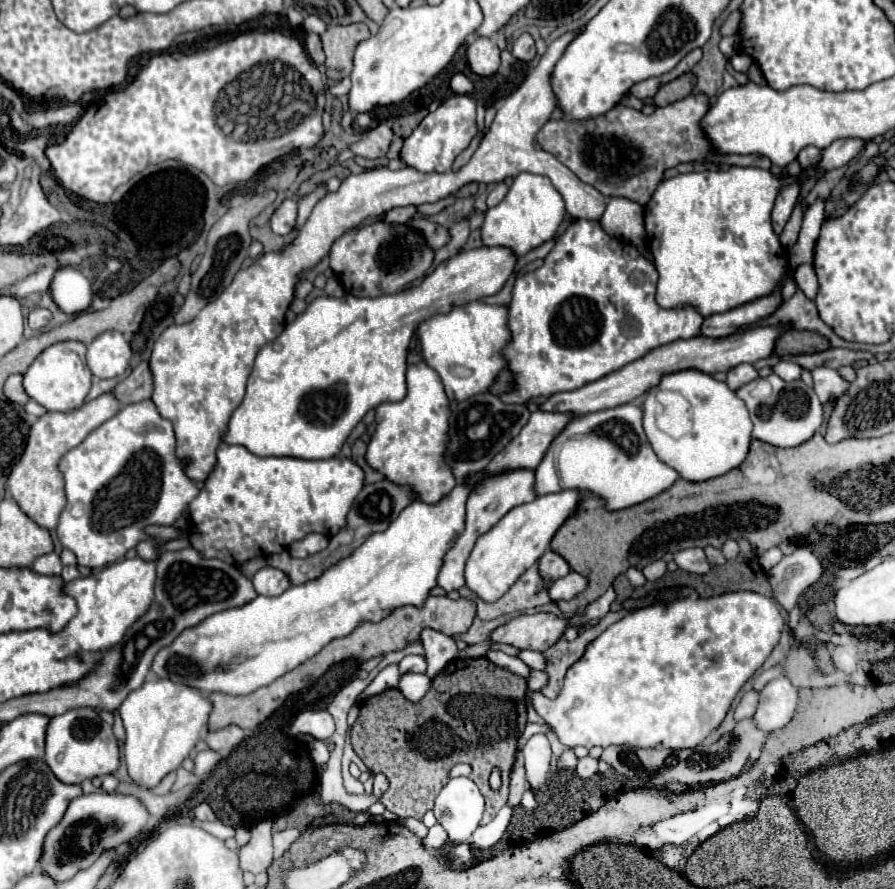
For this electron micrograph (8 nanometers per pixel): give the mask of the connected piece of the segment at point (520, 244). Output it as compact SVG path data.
M522 172L514 178L506 198L486 212L482 226L482 242L484 246L508 246L516 252L516 256L524 256L532 248L556 236L564 214L564 200L560 198L560 192L552 186L552 182L544 176Z

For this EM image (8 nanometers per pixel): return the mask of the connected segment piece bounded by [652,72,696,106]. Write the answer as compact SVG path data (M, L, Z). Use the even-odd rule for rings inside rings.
M688 72L688 74L682 74L680 78L660 86L660 90L656 92L656 96L652 100L656 106L668 106L668 104L692 94L694 86L696 86L696 76L694 76L694 72Z

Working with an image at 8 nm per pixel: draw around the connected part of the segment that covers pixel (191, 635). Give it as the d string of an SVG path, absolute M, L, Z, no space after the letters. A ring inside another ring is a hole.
M544 410L534 412L528 424L524 426L524 430L520 430L520 434L500 454L492 458L486 470L482 470L478 476L470 476L468 484L458 484L442 502L434 506L428 506L424 502L412 502L412 506L406 506L384 532L372 534L348 558L342 558L340 562L336 562L336 566L324 570L320 578L308 580L300 586L290 586L280 596L256 596L252 602L246 602L244 606L222 610L206 618L200 626L184 630L170 646L162 648L156 654L152 672L158 678L170 678L172 682L188 684L202 692L224 692L224 694L244 696L254 692L256 688L268 686L276 678L284 676L286 672L294 670L302 662L310 660L330 640L348 636L356 626L360 626L360 622L380 622L380 618L386 618L388 614L392 614L392 610L402 606L416 606L416 608L424 606L424 602L430 596L430 590L438 586L436 578L440 566L444 566L444 554L456 544L458 534L464 532L466 500L476 480L512 468L534 470L544 458L548 446L552 444L552 438L556 438L556 434L560 434L560 430L564 430L564 426L572 422L572 418L576 418L576 414L556 414Z

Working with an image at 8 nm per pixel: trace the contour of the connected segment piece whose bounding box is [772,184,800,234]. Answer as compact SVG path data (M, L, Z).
M784 184L780 188L780 194L778 194L774 210L772 210L772 226L774 226L776 234L780 234L784 224L788 222L798 194L800 194L800 184Z

